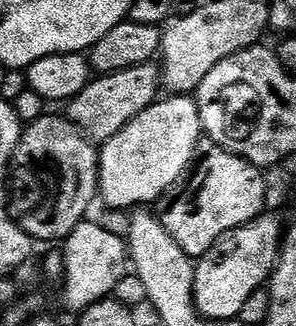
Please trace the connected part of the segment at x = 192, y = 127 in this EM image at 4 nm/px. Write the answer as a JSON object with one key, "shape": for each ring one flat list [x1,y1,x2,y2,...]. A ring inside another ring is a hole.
{"shape":[[191,96,165,98,145,108,98,151,97,194,111,210,130,211,142,207,142,202,157,201,196,161,195,149,201,139,199,103]]}

